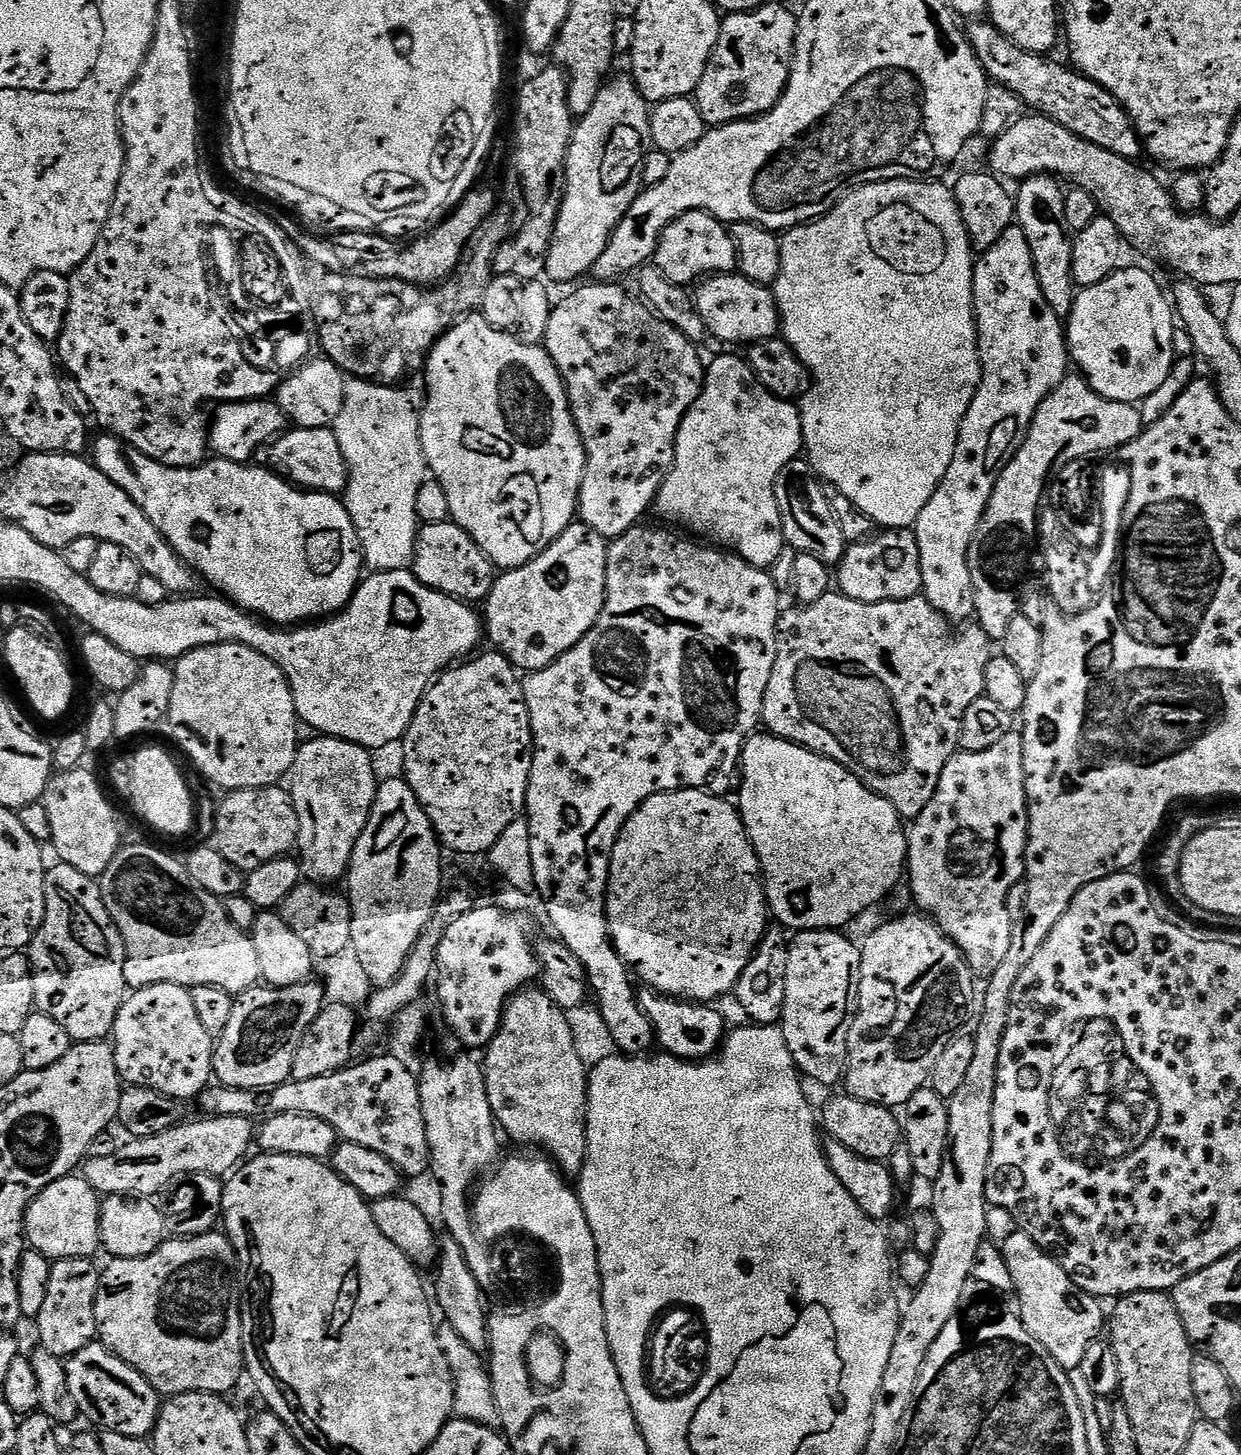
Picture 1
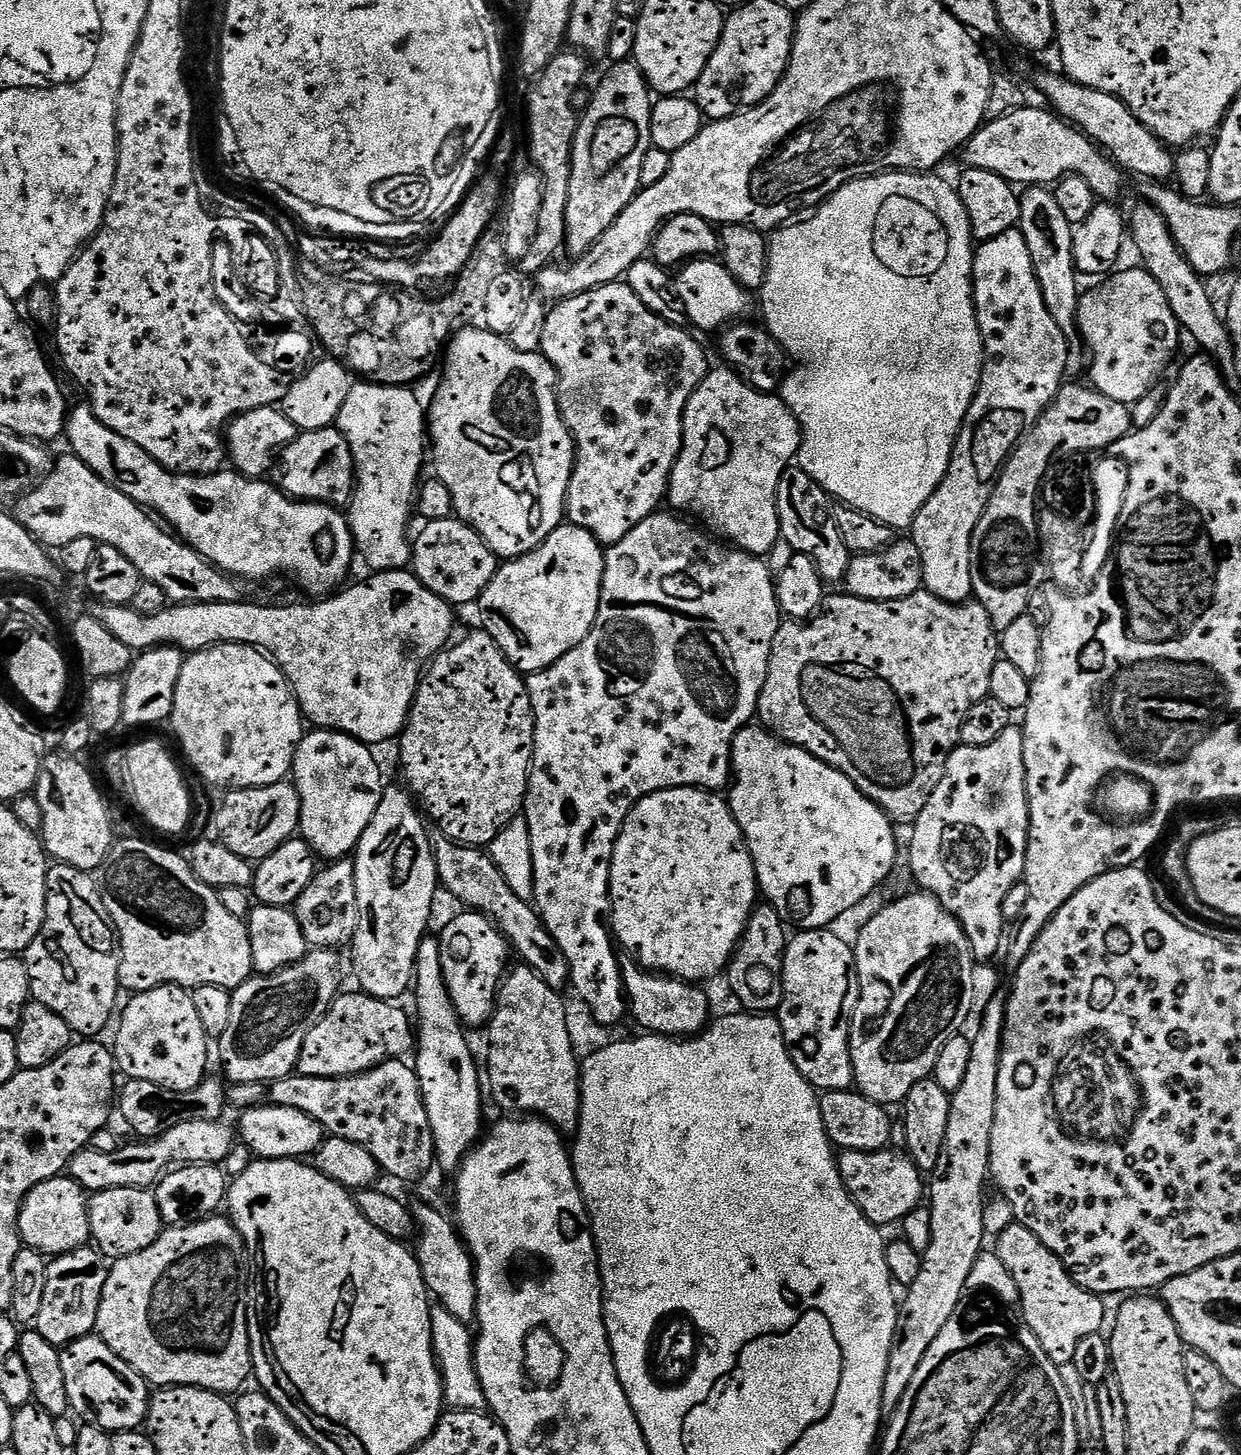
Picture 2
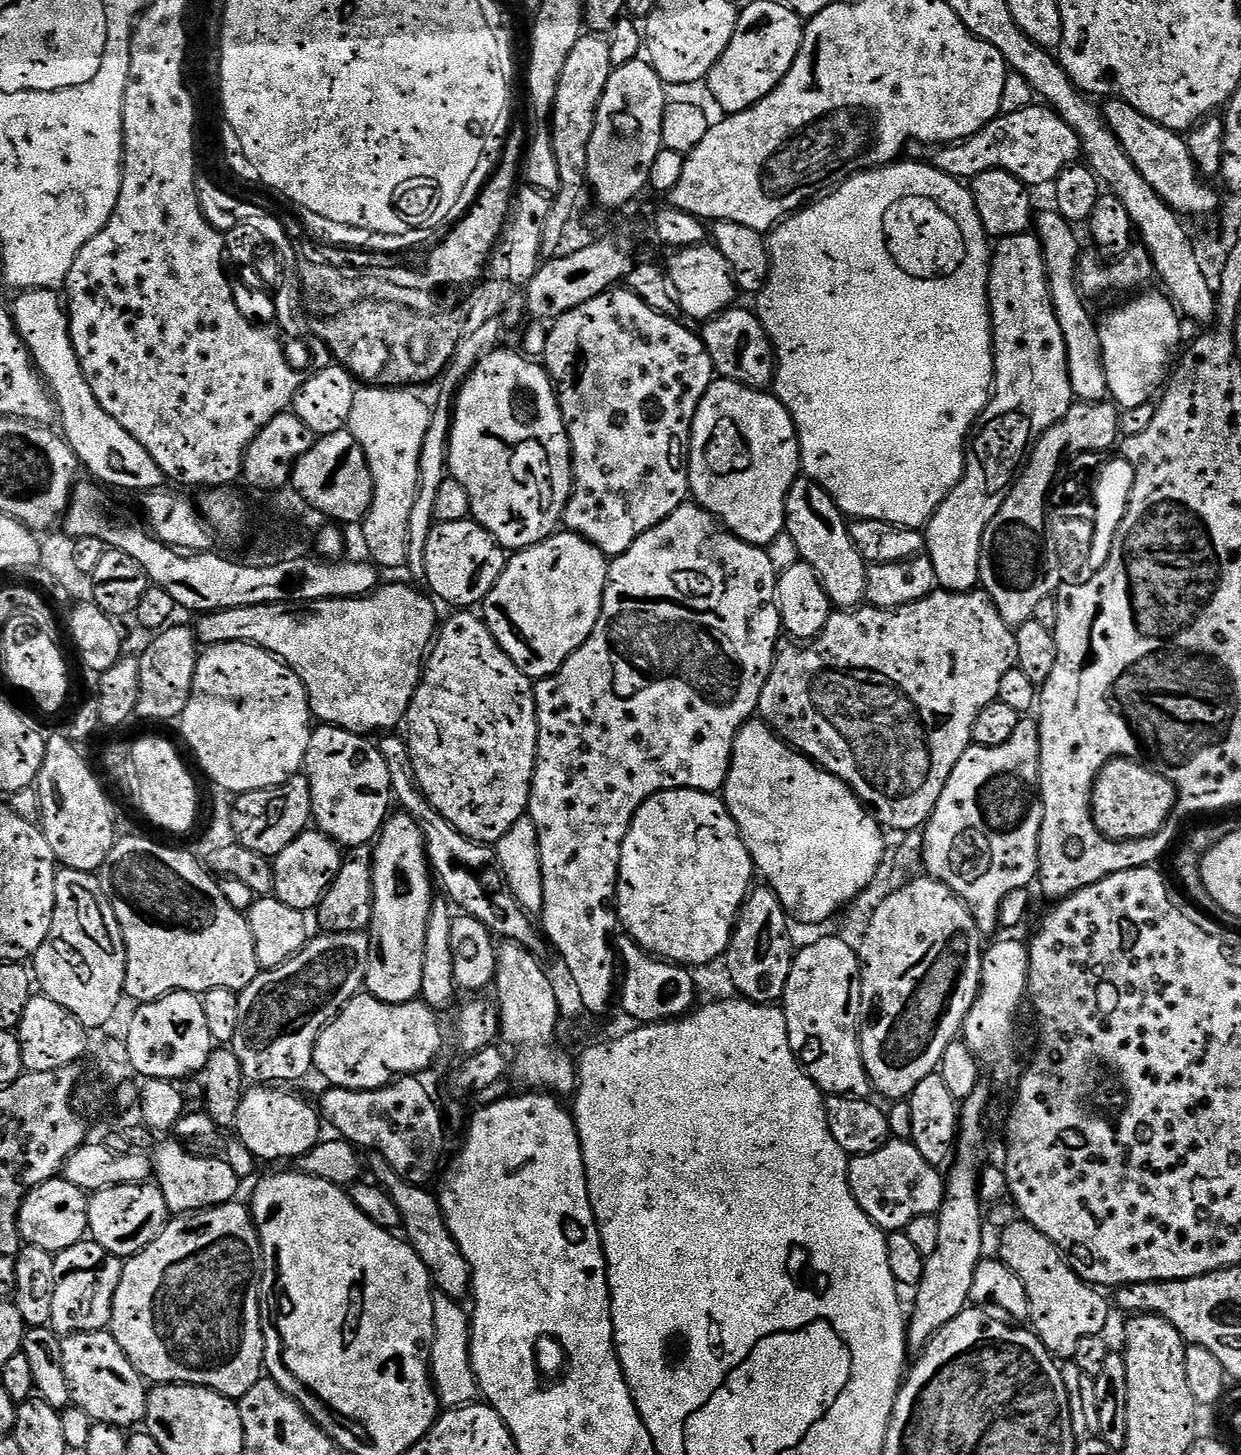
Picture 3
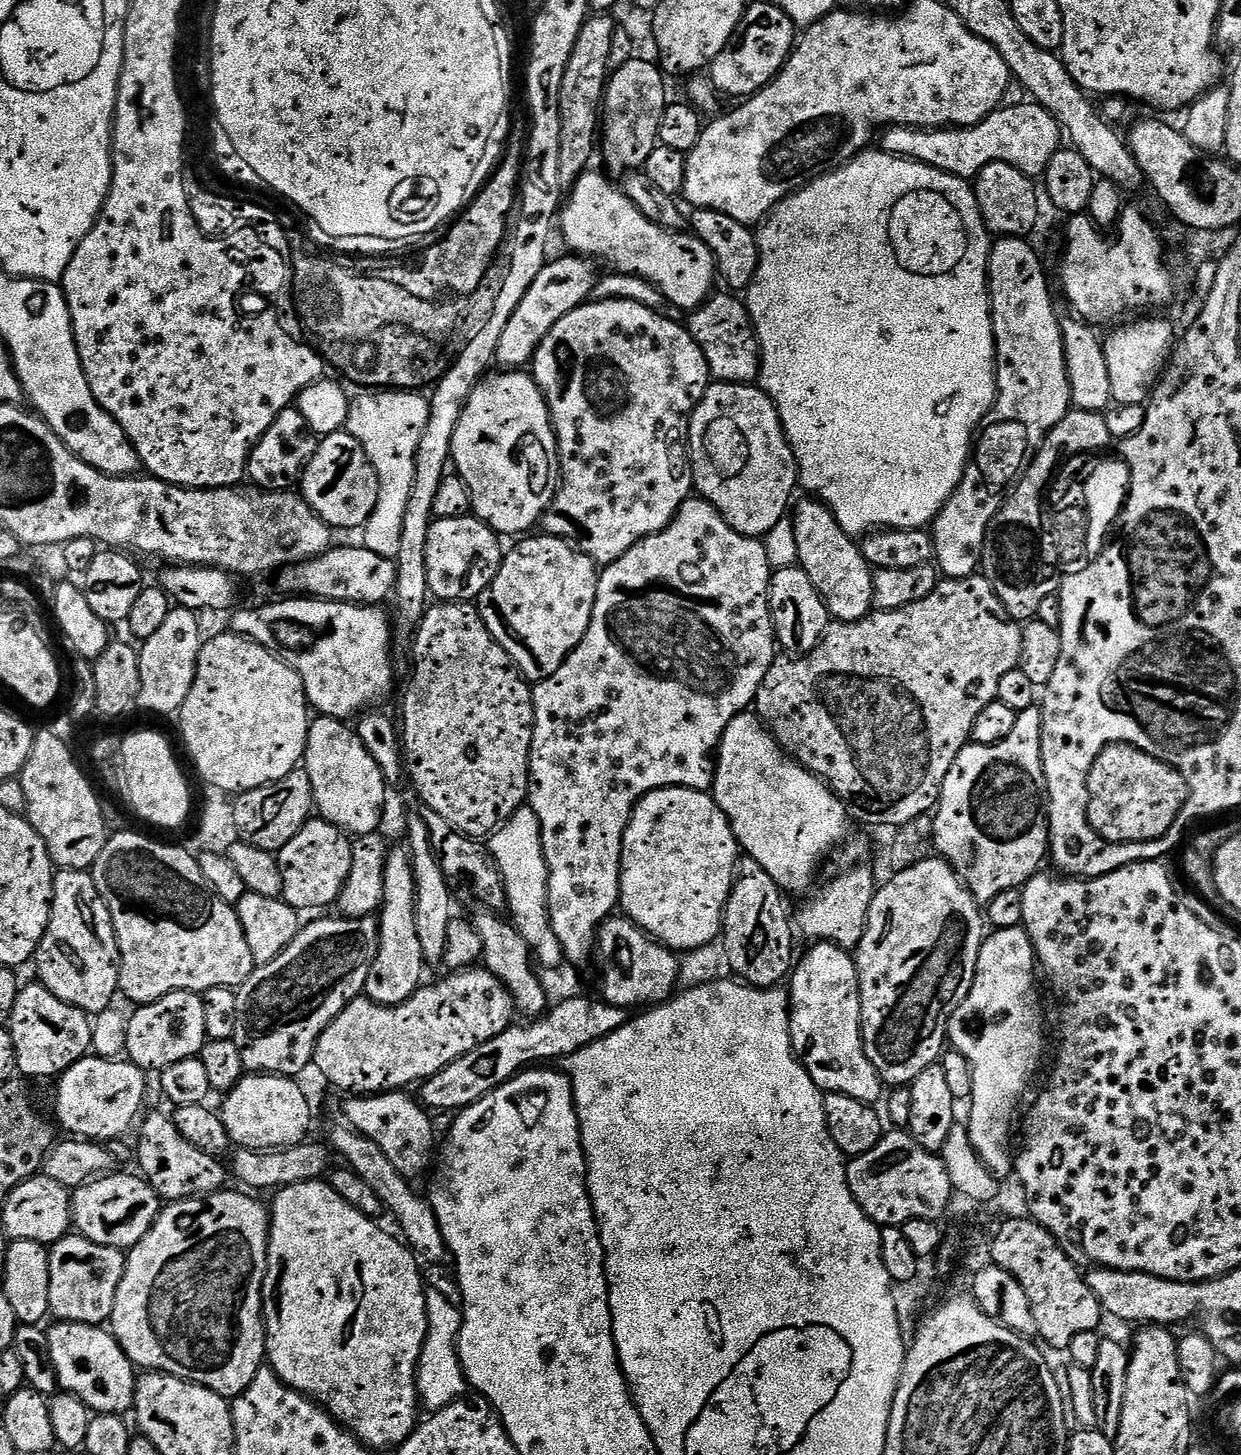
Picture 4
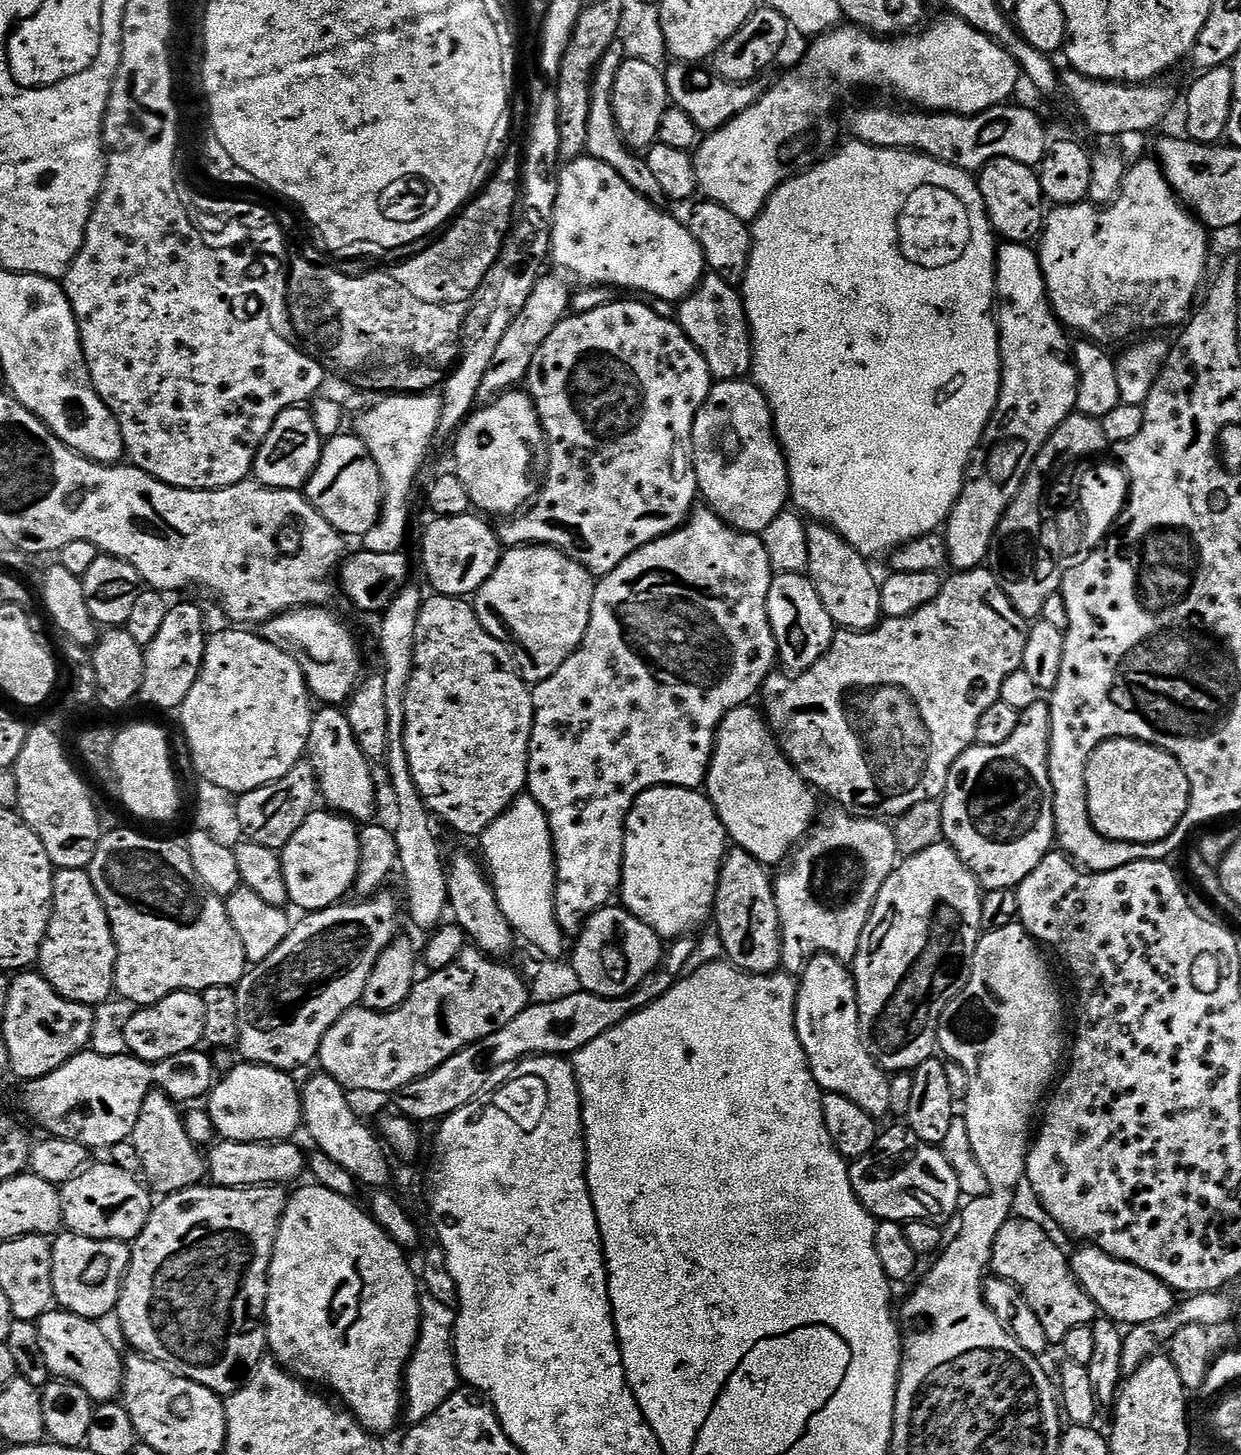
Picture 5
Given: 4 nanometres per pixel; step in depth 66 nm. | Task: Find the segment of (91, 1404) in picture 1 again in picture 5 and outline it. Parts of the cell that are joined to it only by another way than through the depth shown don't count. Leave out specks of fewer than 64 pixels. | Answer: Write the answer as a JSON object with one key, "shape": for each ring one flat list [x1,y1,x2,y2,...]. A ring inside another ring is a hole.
{"shape":[[53,1310,38,1321,42,1354,46,1354,46,1366,50,1366,53,1377,57,1380,68,1380,71,1384,82,1386,86,1394,96,1404,106,1404,115,1401,124,1391,124,1361,125,1357,108,1341,106,1333,95,1320,87,1320,73,1312]]}

